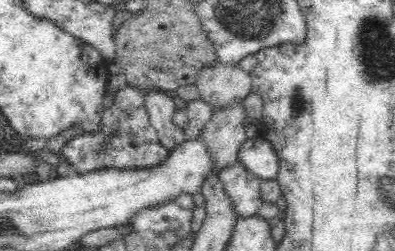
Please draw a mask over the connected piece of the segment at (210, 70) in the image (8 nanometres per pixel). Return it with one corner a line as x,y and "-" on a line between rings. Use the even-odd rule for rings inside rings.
216,63
216,67
204,66
197,75
195,86
200,98
206,103
211,103
213,110
229,106
230,104
241,102
246,95
251,92
252,78
244,69
230,65

